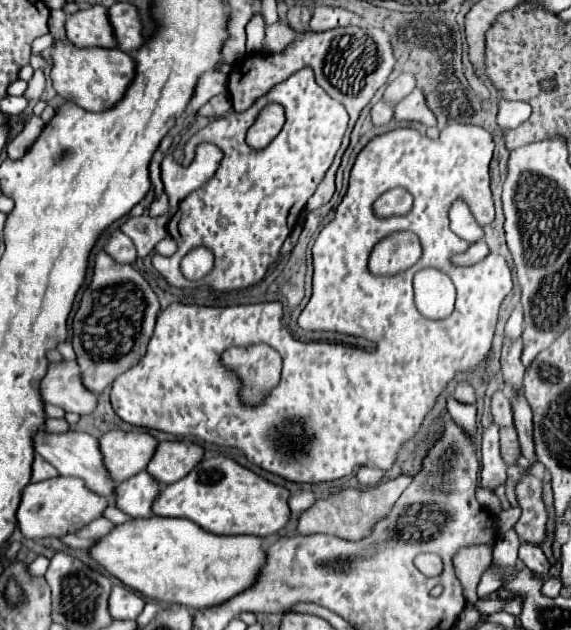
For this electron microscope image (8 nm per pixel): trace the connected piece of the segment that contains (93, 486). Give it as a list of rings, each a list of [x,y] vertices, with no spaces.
[[[41,429],[35,435],[33,447],[35,447],[35,451],[43,459],[47,459],[53,467],[57,467],[59,475],[79,477],[79,479],[85,481],[87,489],[95,491],[97,495],[107,497],[109,503],[115,503],[115,487],[117,487],[117,483],[109,477],[109,473],[107,473],[107,469],[103,465],[103,455],[101,455],[101,449],[99,449],[99,439],[95,439],[89,433],[81,433],[81,431],[69,431],[69,433],[63,433],[63,435],[49,435],[45,429]]]

